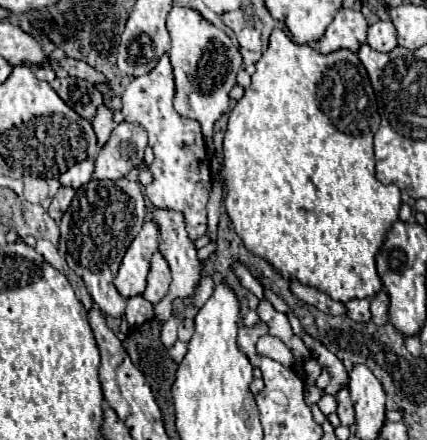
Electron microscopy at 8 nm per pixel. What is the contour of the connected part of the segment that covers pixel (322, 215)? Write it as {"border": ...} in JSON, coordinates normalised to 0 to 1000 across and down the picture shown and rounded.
{"border":[[[639,66],[630,84],[630,107],[616,120],[616,130],[597,143],[597,166],[588,175],[588,198],[574,207],[569,225],[550,239],[550,248],[536,261],[536,289],[527,302],[527,325],[522,325],[522,402],[532,420],[532,448],[527,448],[527,475],[532,489],[564,539],[569,557],[602,584],[630,593],[639,611],[653,611],[649,620],[663,634],[696,634],[705,648],[738,652],[756,666],[766,666],[775,680],[813,689],[822,680],[864,680],[883,670],[897,652],[883,611],[878,611],[878,580],[888,575],[906,525],[916,511],[934,498],[934,475],[939,475],[939,434],[925,420],[897,420],[878,402],[878,361],[874,361],[874,307],[888,293],[888,252],[883,252],[883,230],[874,198],[864,189],[859,161],[845,148],[841,130],[817,116],[789,116],[756,125],[724,102],[700,102],[681,93],[658,66]]]}

